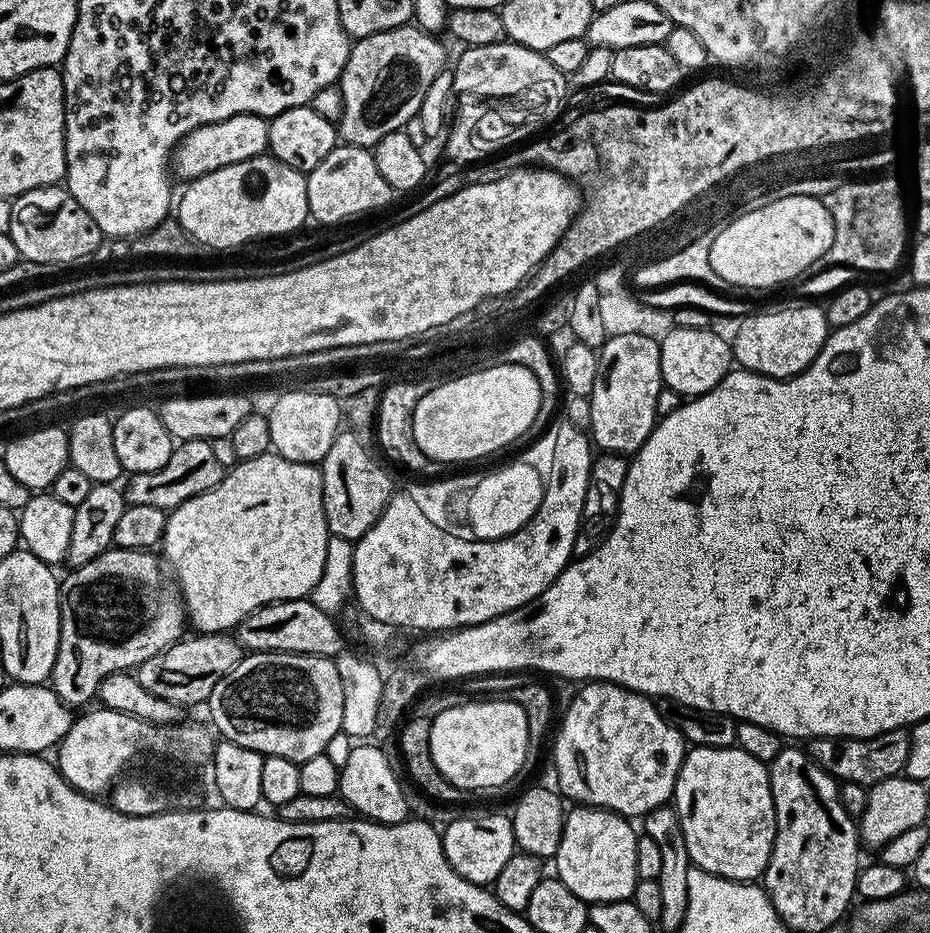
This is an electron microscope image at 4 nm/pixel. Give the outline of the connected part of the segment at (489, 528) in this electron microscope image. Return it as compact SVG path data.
M535 463L532 464L524 464L521 468L500 468L497 472L486 473L477 484L461 483L458 486L458 496L466 496L466 530L470 536L496 536L499 542L517 536L520 527L530 522L530 518L535 518L540 512L538 502L545 502L546 494L549 494L550 482L545 473Z

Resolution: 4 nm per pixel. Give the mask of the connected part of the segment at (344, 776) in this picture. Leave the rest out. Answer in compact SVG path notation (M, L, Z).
M360 742L348 752L348 757L342 760L340 769L340 791L345 802L361 817L374 820L377 824L401 824L409 819L408 796L388 761L384 748L372 742Z

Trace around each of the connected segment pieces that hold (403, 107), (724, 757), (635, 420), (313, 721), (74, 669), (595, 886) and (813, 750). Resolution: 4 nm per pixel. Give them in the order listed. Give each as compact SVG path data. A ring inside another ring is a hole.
M409 22L385 32L361 36L349 47L348 57L338 81L343 106L342 118L338 124L341 129L349 128L352 131L351 143L360 148L371 149L379 140L386 138L386 134L401 131L404 125L410 122L410 118L420 115L422 98L426 98L430 82L434 82L434 78L438 78L438 74L446 68L444 48L436 39L433 33Z
M738 747L687 749L676 779L674 807L682 834L686 834L688 859L695 867L727 880L756 882L764 875L776 841L776 807L772 801L769 769Z
M646 334L608 336L598 349L598 378L590 397L590 440L608 454L635 454L658 423L660 346Z
M248 652L221 681L214 686L206 708L212 711L215 731L223 739L246 746L261 756L277 756L296 764L329 751L328 743L341 735L343 726L342 681L335 659L327 656L303 656L293 652Z
M113 546L98 558L71 569L70 574L61 579L61 630L49 681L52 691L68 707L78 708L93 701L99 684L108 675L136 668L183 637L187 621L184 598L179 585L169 575L165 576L161 559L154 555L151 551L138 552Z
M576 806L564 817L564 833L562 842L558 846L554 863L556 863L555 875L578 898L589 905L605 904L615 900L627 900L636 889L636 842L638 832L631 828L629 821L619 812L609 812L607 808L594 808L591 806Z
M908 728L886 730L877 736L858 738L857 736L841 736L833 738L822 736L811 741L806 751L816 763L822 765L837 781L849 780L865 786L882 782L891 776L899 776L906 766L906 758L910 754L912 741Z

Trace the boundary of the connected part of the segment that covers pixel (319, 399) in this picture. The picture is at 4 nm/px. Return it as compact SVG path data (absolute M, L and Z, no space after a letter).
M288 392L273 402L266 415L270 422L272 448L277 456L290 462L319 465L326 458L330 446L334 446L334 438L342 431L341 401L321 392Z

